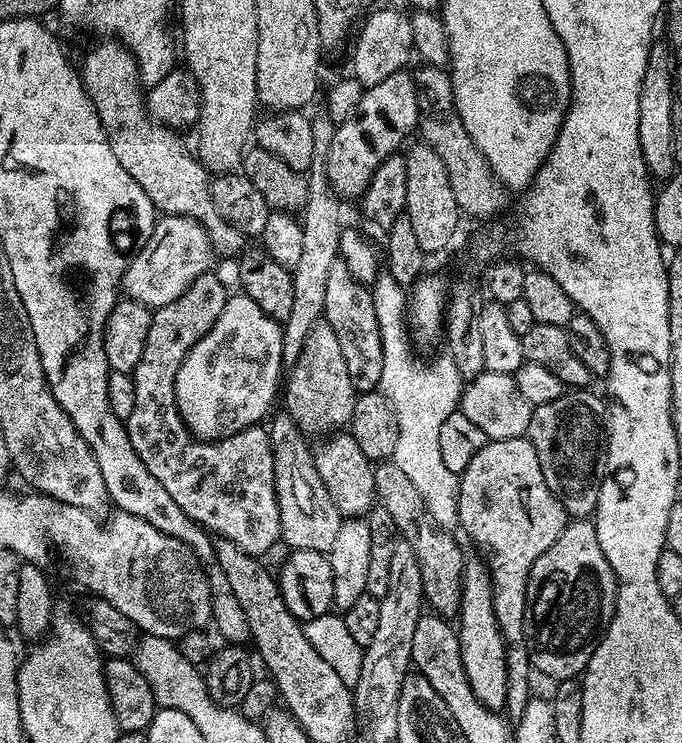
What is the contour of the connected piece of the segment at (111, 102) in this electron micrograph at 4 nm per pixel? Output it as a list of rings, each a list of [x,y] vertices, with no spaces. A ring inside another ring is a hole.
[[[104,38],[101,44],[96,44],[84,56],[84,65],[79,65],[80,78],[84,82],[84,89],[89,98],[94,102],[98,118],[108,135],[110,150],[114,150],[114,158],[118,158],[122,170],[146,190],[146,198],[157,210],[157,213],[165,216],[188,216],[191,220],[198,220],[206,230],[206,234],[212,243],[213,253],[217,257],[233,256],[239,257],[246,248],[246,238],[230,222],[218,214],[218,210],[212,201],[212,186],[210,183],[210,173],[199,159],[194,155],[193,149],[188,148],[180,141],[181,133],[168,127],[167,124],[156,120],[148,115],[146,107],[146,92],[142,87],[142,73],[139,64],[136,63],[135,56],[129,48],[124,47],[115,38]]]

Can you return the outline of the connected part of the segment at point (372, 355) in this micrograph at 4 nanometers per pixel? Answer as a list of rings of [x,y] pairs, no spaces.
[[[337,258],[334,266],[330,266],[330,275],[326,278],[326,302],[322,319],[332,327],[342,345],[346,370],[350,370],[350,382],[357,393],[377,391],[382,378],[382,325],[376,317],[373,293],[368,293],[364,288],[367,287],[352,276],[343,260]]]

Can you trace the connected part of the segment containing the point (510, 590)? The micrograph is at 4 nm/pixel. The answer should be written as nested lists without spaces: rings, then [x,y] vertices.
[[[525,437],[506,438],[505,440],[489,440],[482,446],[482,450],[478,450],[478,454],[474,454],[474,458],[470,461],[470,466],[466,466],[466,470],[459,473],[460,493],[458,494],[458,524],[464,532],[480,547],[479,555],[483,557],[488,565],[488,571],[492,574],[492,593],[494,594],[494,616],[498,622],[498,630],[504,639],[504,649],[506,650],[506,670],[508,671],[508,689],[506,690],[506,716],[509,721],[517,722],[522,718],[522,712],[526,710],[530,699],[532,684],[528,679],[534,676],[532,666],[532,654],[530,651],[529,641],[526,639],[526,633],[529,631],[528,623],[528,575],[534,566],[534,562],[538,562],[538,558],[542,558],[542,554],[546,554],[546,550],[550,550],[550,546],[554,546],[554,542],[558,542],[558,534],[562,534],[562,530],[570,523],[570,517],[567,510],[562,506],[562,502],[558,502],[558,498],[550,490],[550,486],[546,486],[546,478],[542,478],[542,466],[538,466],[538,454],[534,450],[534,446]]]

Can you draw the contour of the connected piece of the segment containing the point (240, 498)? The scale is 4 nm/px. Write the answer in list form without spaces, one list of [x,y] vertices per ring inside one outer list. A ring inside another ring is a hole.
[[[210,270],[198,278],[194,278],[191,286],[174,302],[155,309],[150,322],[150,334],[146,334],[146,346],[142,346],[142,358],[132,373],[134,382],[134,410],[126,422],[130,446],[134,446],[134,454],[142,458],[142,466],[162,482],[166,494],[186,510],[186,514],[209,533],[221,540],[230,540],[243,552],[257,558],[267,557],[267,552],[275,544],[281,543],[280,515],[278,514],[278,498],[276,497],[276,467],[272,443],[268,437],[268,429],[264,426],[243,428],[238,434],[227,436],[221,440],[197,440],[192,431],[184,425],[184,419],[176,405],[174,382],[186,354],[209,332],[218,322],[218,314],[226,306],[230,292]]]

